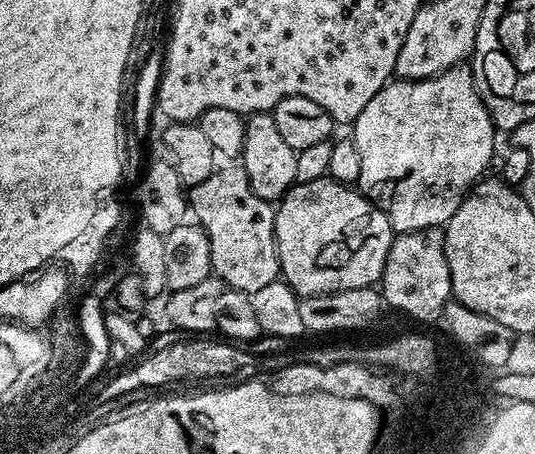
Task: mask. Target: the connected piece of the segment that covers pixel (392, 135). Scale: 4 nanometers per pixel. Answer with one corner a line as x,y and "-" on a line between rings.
455,67
435,77
420,79
419,81
391,80
380,92
372,95
368,107
364,107
364,111
360,111
360,115
353,121
352,129
354,129
352,130
352,136
356,143
356,151
360,151
360,179
358,185
361,192
365,193
379,209
386,212
386,217
390,221
390,226
394,228
395,234
415,233
421,229
437,229
445,226
446,222
452,219
452,215
457,211
458,206
461,205
463,196
479,184
480,178
487,172
489,160
496,152
494,120
491,119
490,112
484,107
484,103
476,91
473,72
466,67

